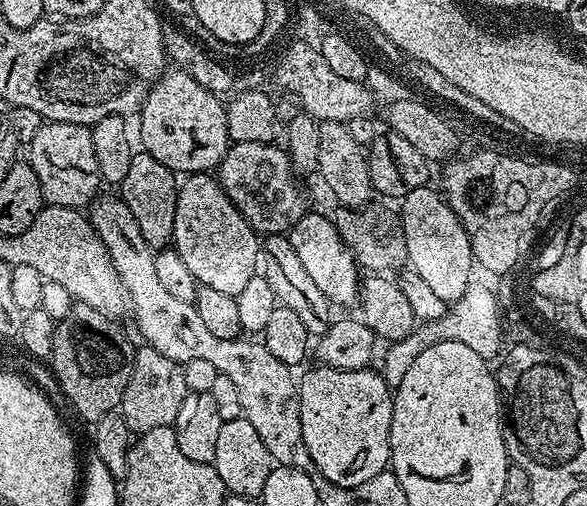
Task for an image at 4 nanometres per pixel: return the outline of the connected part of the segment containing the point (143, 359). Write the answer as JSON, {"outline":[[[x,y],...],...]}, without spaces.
{"outline":[[[143,344],[140,347],[131,358],[129,380],[125,384],[123,399],[117,407],[128,431],[135,436],[153,428],[174,427],[177,408],[181,408],[181,400],[185,400],[189,392],[180,363],[169,360],[169,356],[161,356],[161,352],[151,346]]]}

